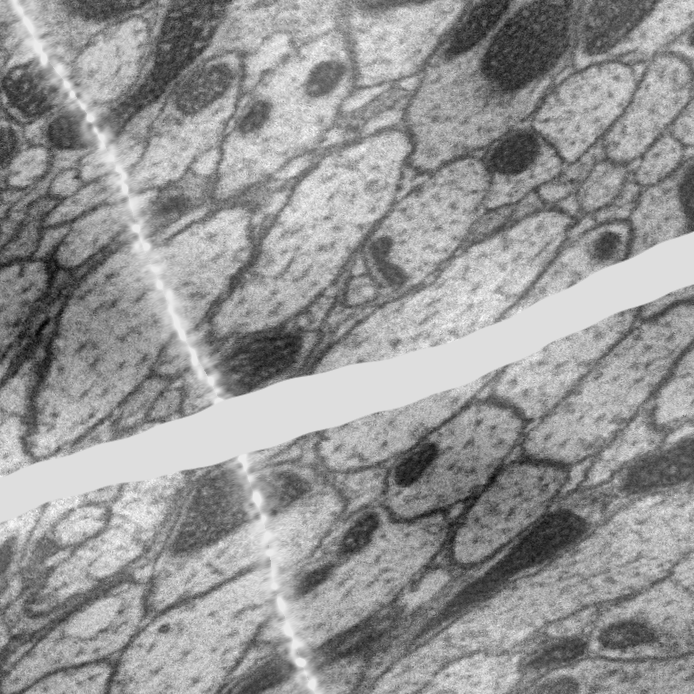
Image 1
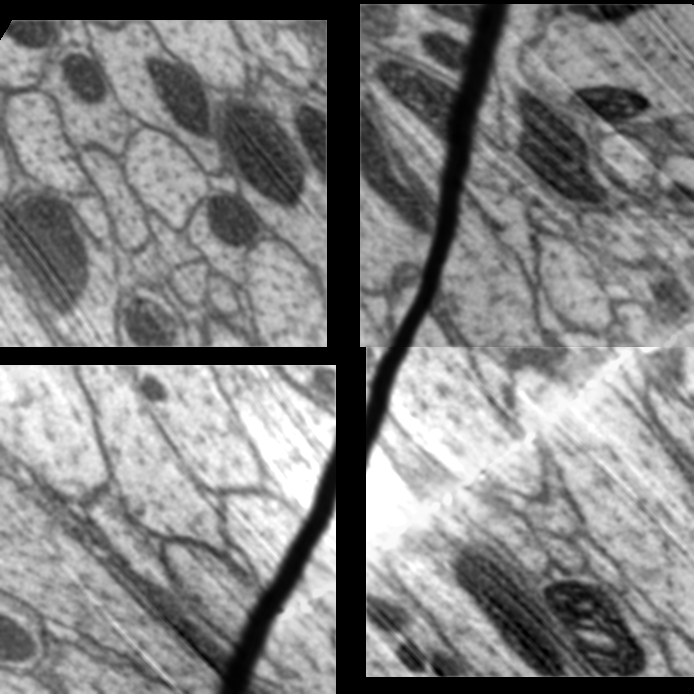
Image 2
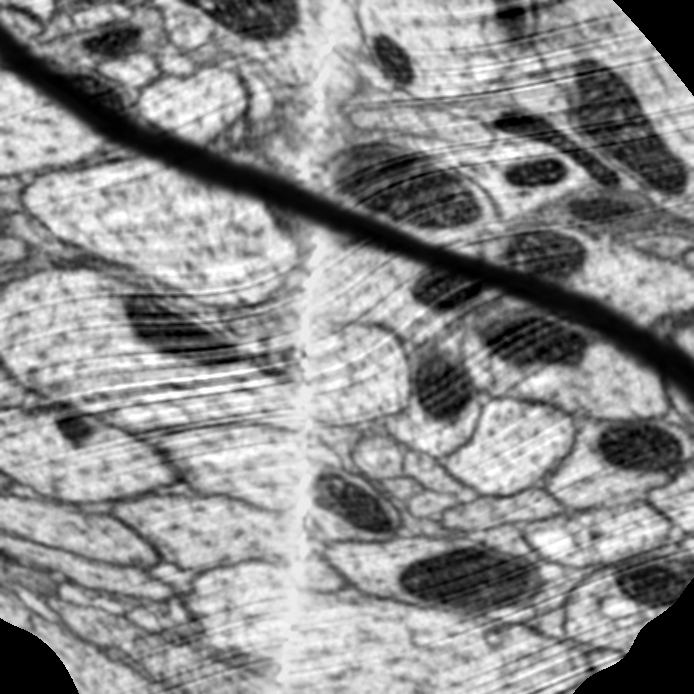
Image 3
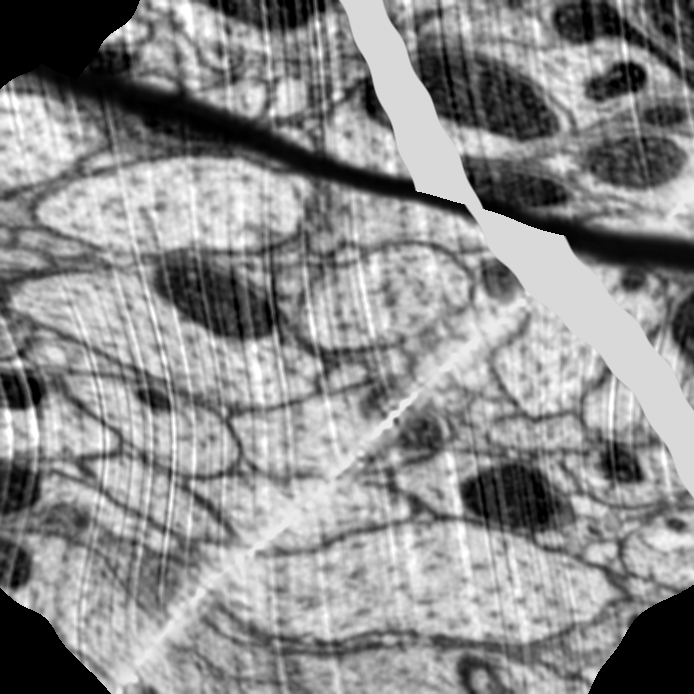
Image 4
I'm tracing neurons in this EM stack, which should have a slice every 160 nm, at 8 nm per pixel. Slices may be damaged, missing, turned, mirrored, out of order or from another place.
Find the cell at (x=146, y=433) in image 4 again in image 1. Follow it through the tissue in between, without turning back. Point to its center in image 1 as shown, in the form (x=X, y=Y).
(x=454, y=463)

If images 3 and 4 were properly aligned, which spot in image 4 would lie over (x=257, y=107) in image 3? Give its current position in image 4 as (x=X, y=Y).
(x=304, y=97)

